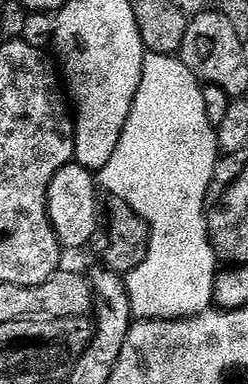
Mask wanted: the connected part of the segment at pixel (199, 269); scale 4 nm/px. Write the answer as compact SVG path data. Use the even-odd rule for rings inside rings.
M145 55L142 82L138 86L138 94L134 98L134 106L130 110L130 118L126 118L126 126L122 130L122 138L118 142L118 150L114 150L114 154L110 157L110 162L106 162L106 166L100 169L98 173L99 187L107 195L122 198L122 202L126 202L131 206L148 223L150 235L148 237L146 258L134 271L127 273L126 276L129 301L132 303L132 314L136 320L186 320L189 316L197 316L199 312L209 311L214 304L212 291L214 290L214 282L218 271L218 257L208 237L206 201L208 199L208 187L216 169L216 161L220 159L222 153L216 141L215 127L210 122L210 118L206 118L206 102L202 102L203 93L201 81L197 80L196 75L176 56Z

